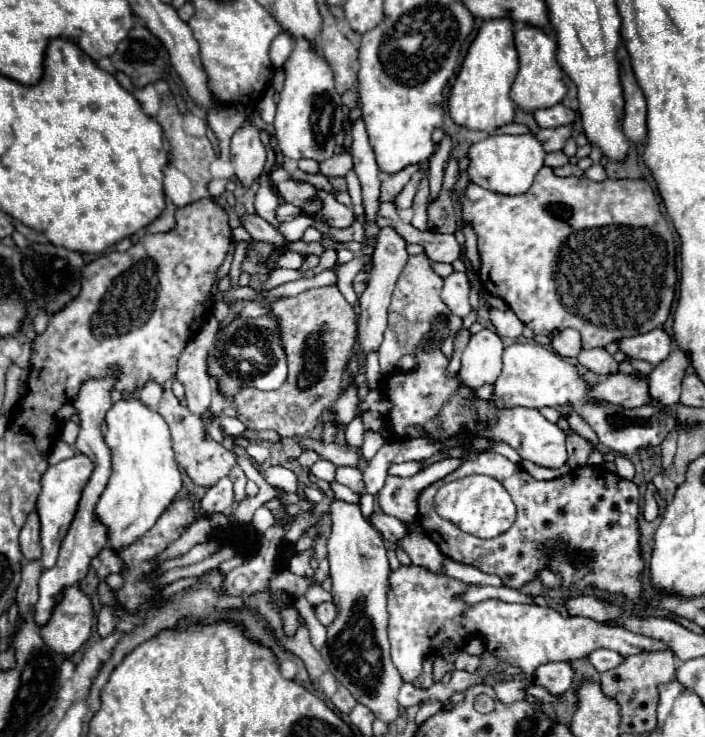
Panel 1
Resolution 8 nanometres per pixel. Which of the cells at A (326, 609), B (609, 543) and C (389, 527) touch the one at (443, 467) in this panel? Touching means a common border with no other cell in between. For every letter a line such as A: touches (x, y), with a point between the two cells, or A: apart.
A: apart
B: touches (433, 483)
C: touches (397, 517)

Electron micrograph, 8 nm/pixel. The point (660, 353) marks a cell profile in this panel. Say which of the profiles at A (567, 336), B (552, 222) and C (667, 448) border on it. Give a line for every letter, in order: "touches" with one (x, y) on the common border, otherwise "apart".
A: apart
B: touches (640, 333)
C: apart

